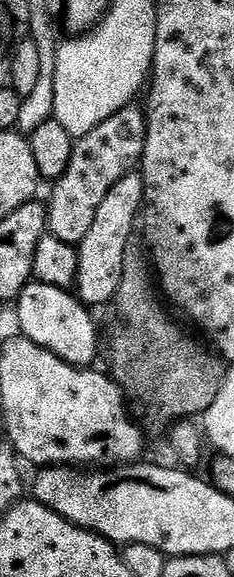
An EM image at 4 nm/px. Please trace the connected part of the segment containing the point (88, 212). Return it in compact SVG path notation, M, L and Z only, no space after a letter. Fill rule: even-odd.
M136 106L118 109L118 113L114 113L114 117L106 117L98 129L90 129L90 133L73 142L70 165L66 165L66 173L51 184L52 196L46 199L47 234L58 237L58 241L79 245L86 233L90 233L98 205L106 201L106 193L110 193L122 177L133 174L139 168L146 145L148 116L143 106Z

